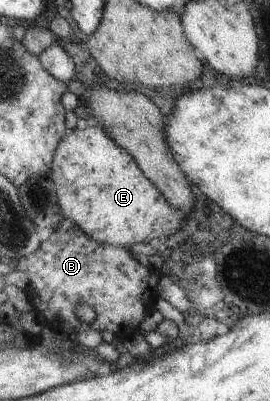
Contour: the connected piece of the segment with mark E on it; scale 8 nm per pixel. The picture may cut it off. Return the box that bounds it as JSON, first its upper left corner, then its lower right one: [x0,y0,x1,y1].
[49,123,185,250]

